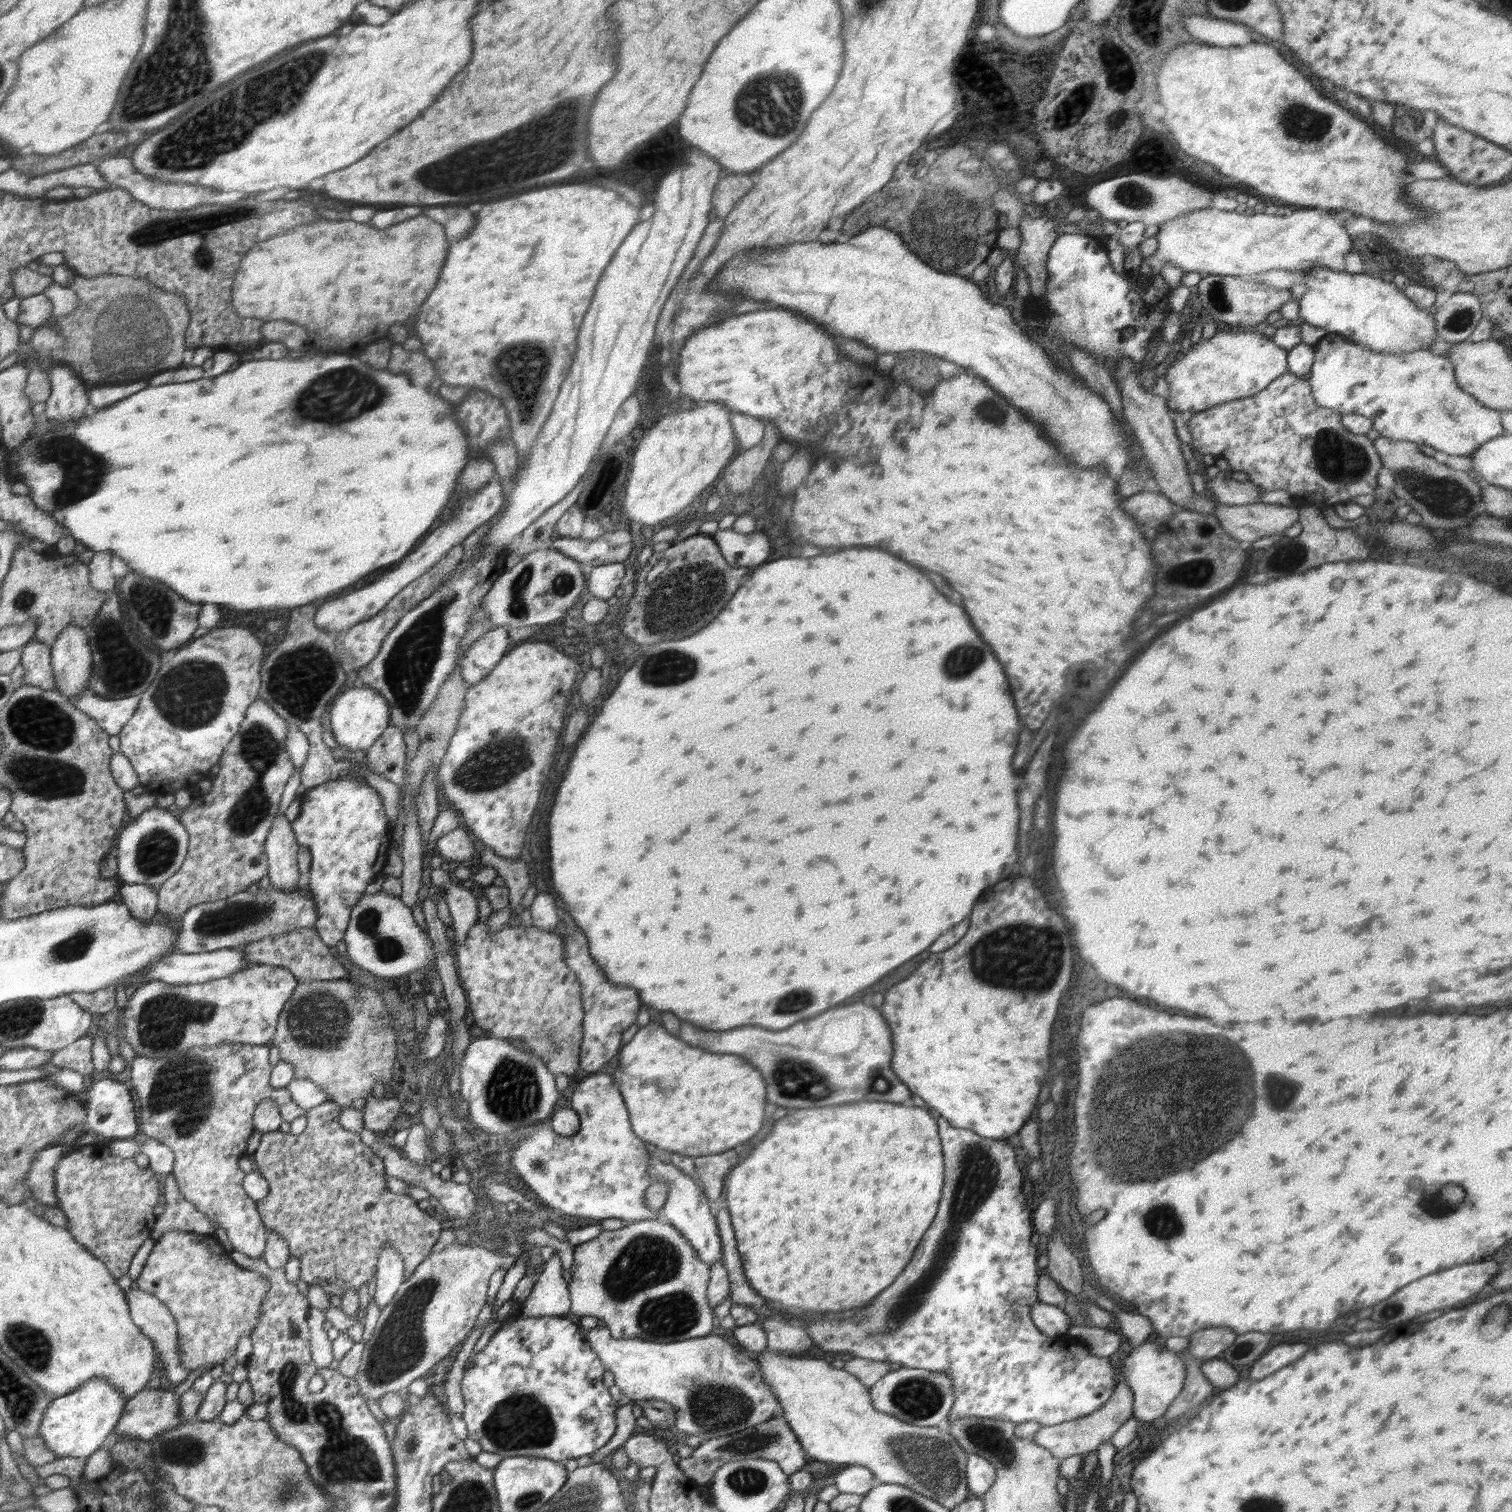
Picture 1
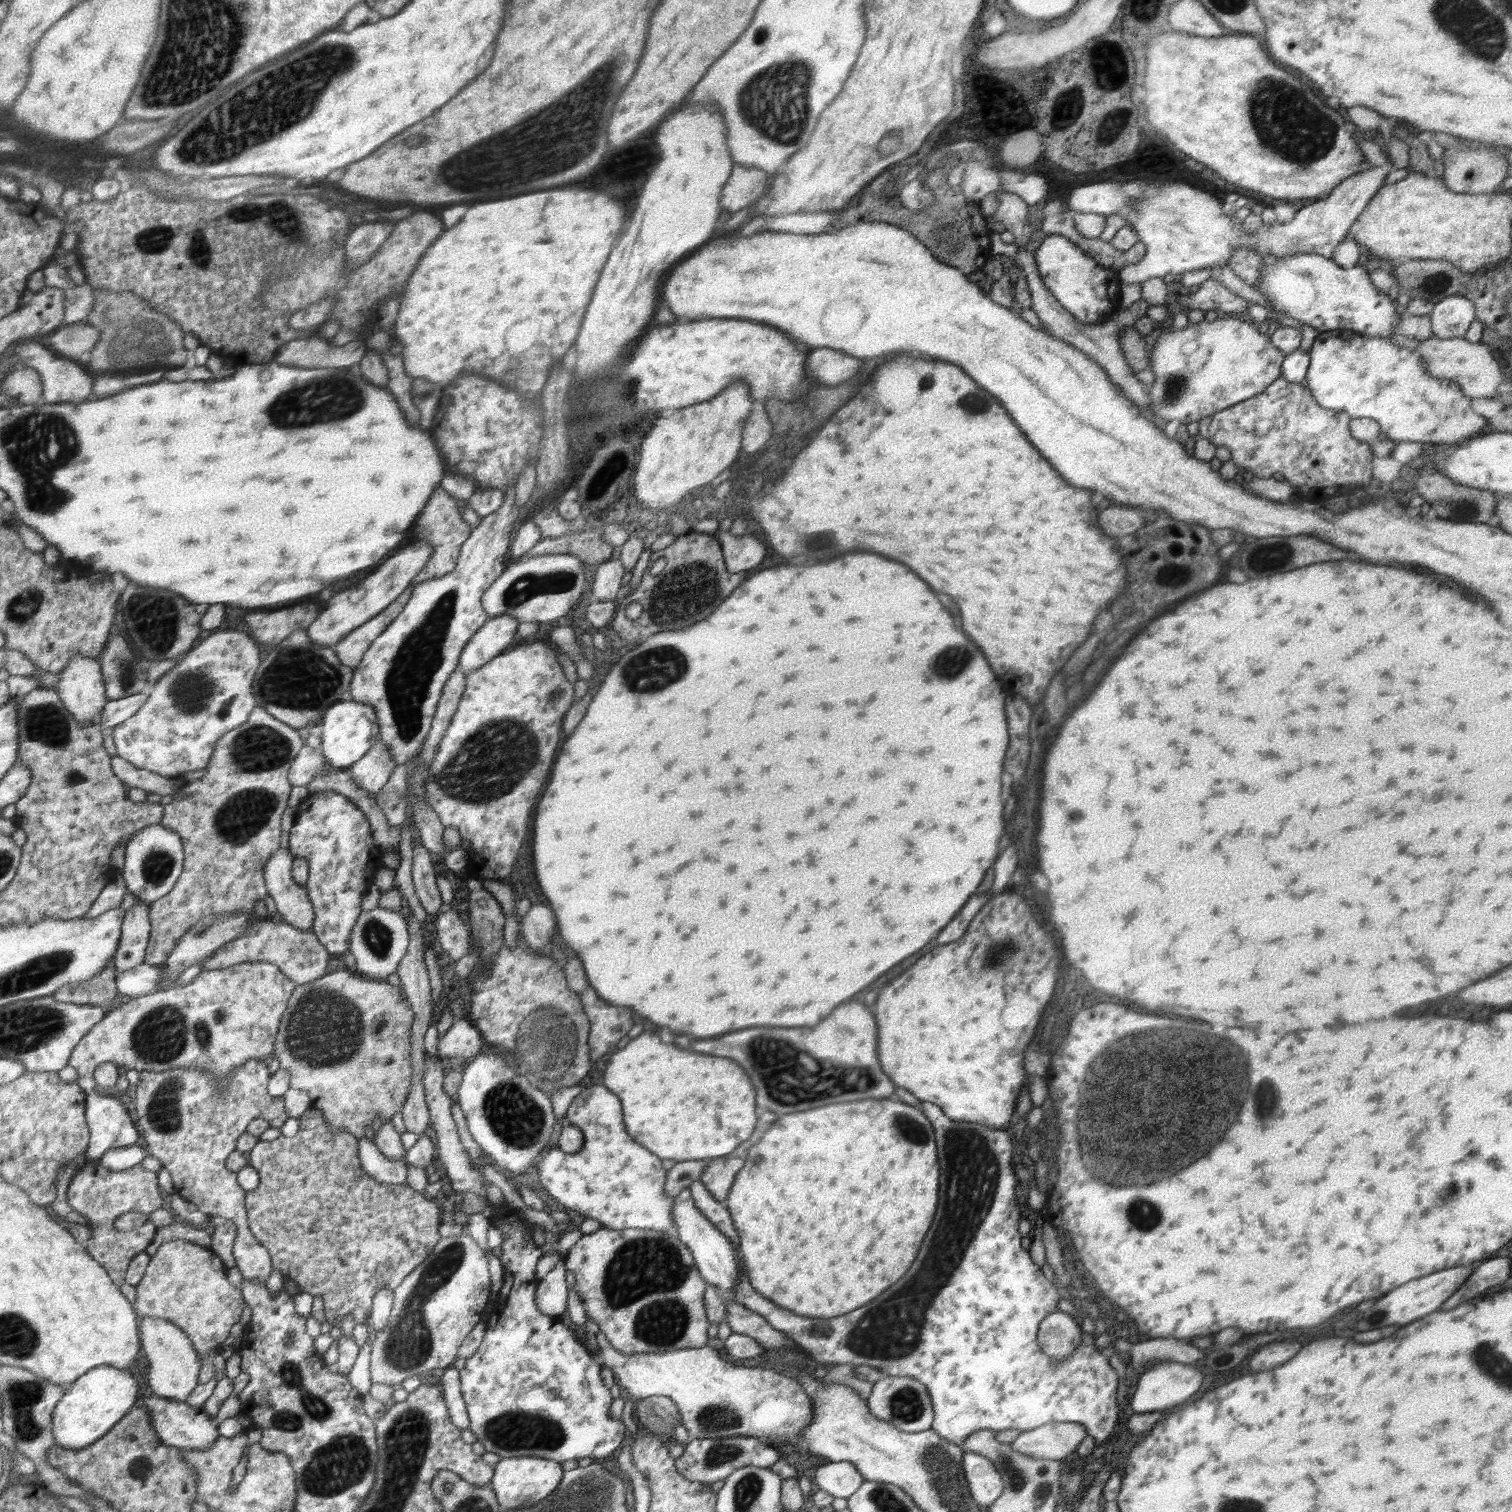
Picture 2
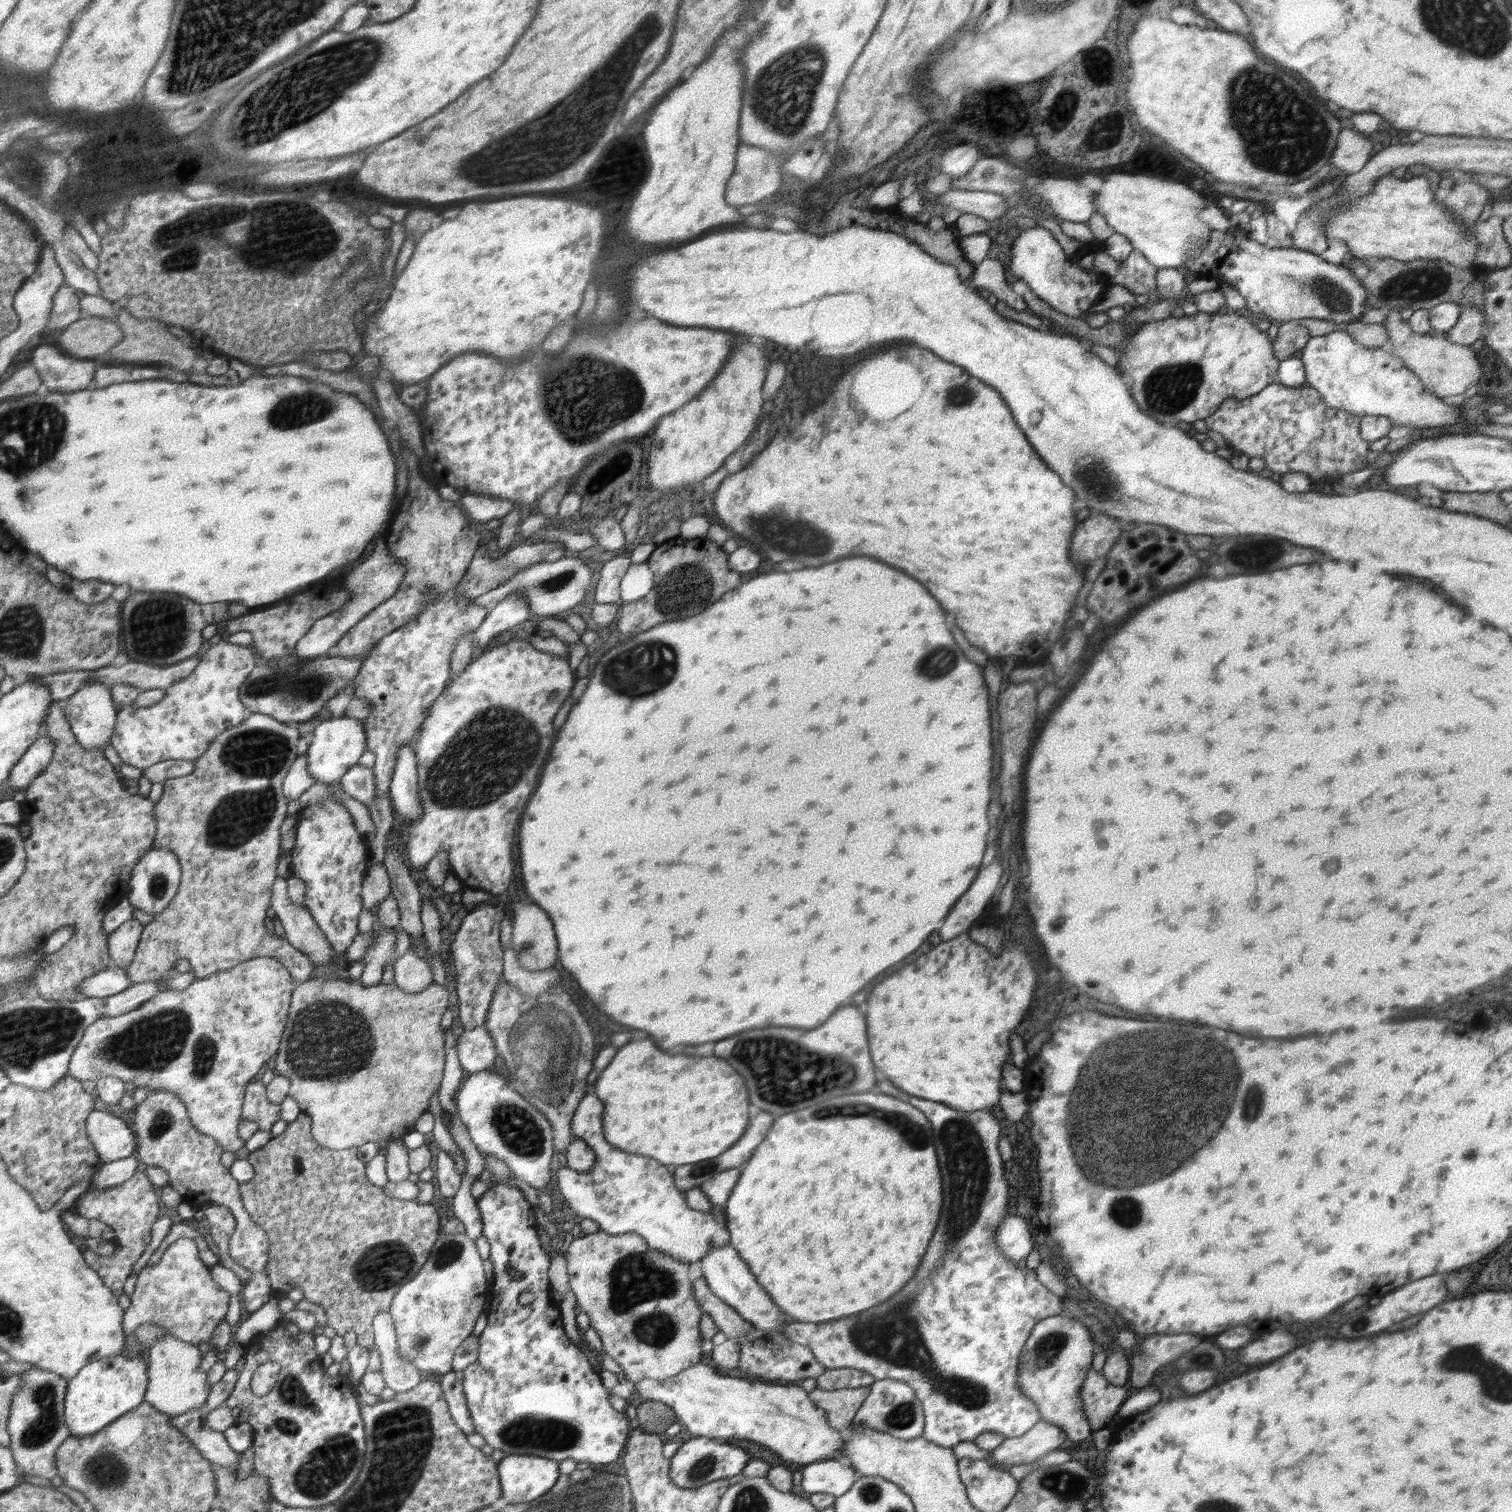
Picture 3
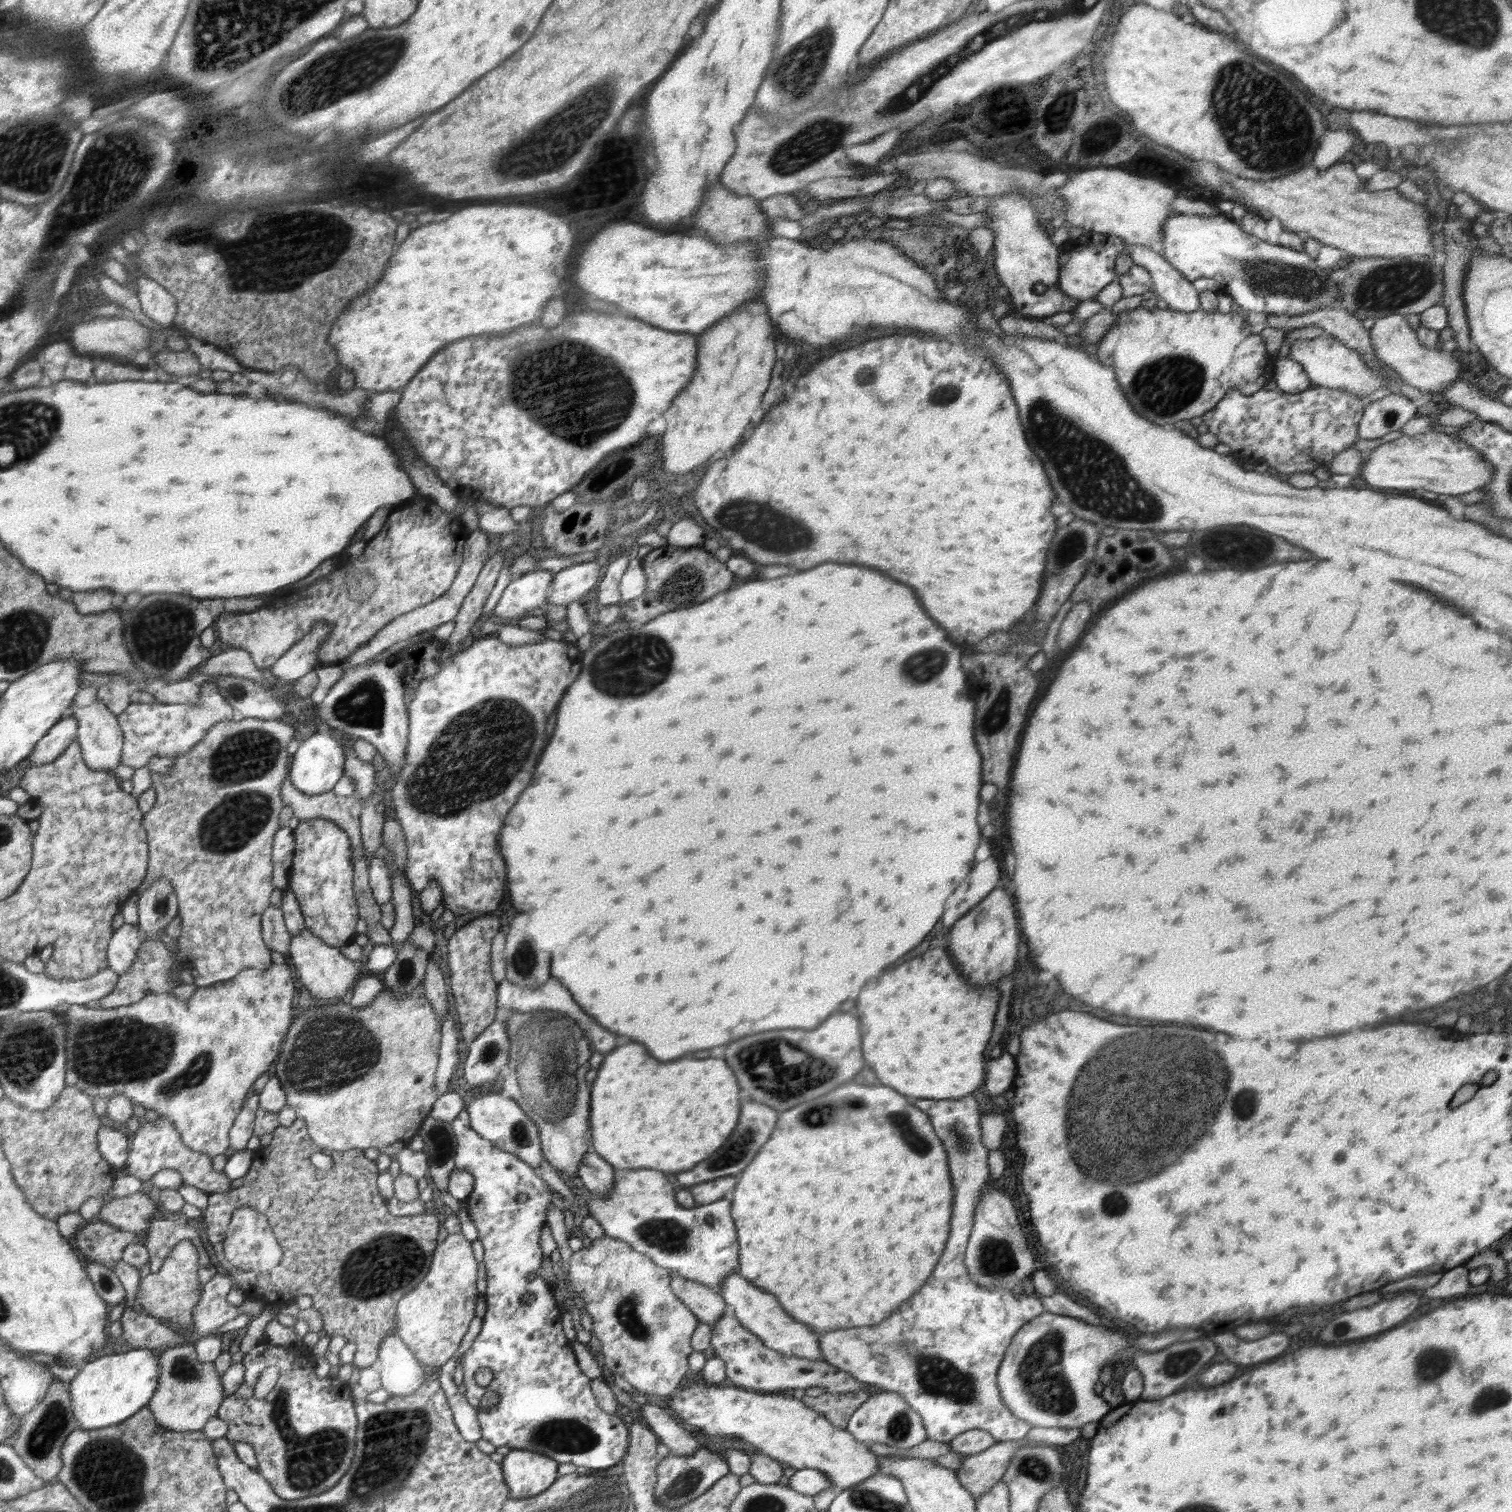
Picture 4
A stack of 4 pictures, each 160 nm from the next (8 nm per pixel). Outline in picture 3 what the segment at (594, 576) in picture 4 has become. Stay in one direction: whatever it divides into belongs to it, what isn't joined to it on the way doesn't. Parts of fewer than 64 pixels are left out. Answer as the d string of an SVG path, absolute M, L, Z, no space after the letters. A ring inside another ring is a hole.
M570 554L554 562L537 562L515 574L508 582L499 584L498 588L478 596L473 602L474 605L489 609L491 606L495 606L497 602L502 601L504 597L508 597L508 594L512 596L513 592L517 592L516 594L520 594L527 600L532 617L555 616L558 612L570 610L578 602L582 602L584 594L590 588L590 582L592 580L590 580L588 566L581 559L578 560L578 556Z

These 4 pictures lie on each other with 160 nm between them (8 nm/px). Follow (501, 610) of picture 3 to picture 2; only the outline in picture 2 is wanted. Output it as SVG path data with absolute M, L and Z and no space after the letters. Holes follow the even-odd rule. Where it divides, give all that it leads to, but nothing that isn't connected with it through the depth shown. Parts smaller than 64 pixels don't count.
M507 614L489 617L467 642L458 664L466 676L465 689L423 781L426 800L436 811L442 826L455 826L461 838L470 842L468 864L474 862L489 871L489 875L481 876L479 881L502 881L510 874L520 852L520 842L528 830L530 812L538 802L544 786L542 782L548 778L554 764L562 718L574 700L574 686L564 678L550 644L545 640L515 644L518 625L517 620ZM556 690L562 694L552 702L550 696Z

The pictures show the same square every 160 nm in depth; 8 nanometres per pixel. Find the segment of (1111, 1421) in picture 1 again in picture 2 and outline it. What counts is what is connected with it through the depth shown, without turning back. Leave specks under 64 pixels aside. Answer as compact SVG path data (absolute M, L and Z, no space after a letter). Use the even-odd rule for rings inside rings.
M1052 1422L1033 1430L1022 1431L1010 1446L1012 1451L1028 1457L1061 1462L1078 1450L1078 1445L1082 1444L1086 1436L1086 1428L1080 1424Z

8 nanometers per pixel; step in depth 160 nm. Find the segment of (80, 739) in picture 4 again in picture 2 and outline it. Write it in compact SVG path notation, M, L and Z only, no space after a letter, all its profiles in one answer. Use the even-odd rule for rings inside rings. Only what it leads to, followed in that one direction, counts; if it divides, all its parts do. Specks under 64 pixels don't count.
M75 654L59 673L55 689L78 722L99 723L107 703L98 658Z

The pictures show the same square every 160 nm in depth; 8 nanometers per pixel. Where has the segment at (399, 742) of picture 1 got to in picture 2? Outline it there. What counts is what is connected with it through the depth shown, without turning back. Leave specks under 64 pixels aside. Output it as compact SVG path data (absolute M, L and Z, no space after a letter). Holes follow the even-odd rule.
M377 740L360 760L351 764L349 772L351 779L360 788L367 790L369 796L375 797L397 766L386 745L382 745L380 740Z

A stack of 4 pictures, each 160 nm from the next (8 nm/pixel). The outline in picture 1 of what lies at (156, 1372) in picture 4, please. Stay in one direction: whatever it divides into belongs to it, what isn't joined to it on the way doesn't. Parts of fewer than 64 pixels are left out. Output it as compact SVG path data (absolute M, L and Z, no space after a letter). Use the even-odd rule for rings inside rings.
M96 1377L80 1385L71 1393L55 1399L48 1405L38 1428L48 1450L59 1457L89 1456L96 1452L106 1438L111 1438L123 1416L125 1396L108 1379Z

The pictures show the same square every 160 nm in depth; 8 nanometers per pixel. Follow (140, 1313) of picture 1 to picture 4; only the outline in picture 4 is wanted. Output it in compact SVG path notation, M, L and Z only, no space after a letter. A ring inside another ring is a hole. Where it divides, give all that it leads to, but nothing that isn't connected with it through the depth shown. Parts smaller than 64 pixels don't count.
M194 1344L165 1347L159 1351L159 1358L160 1385L148 1404L156 1423L168 1431L202 1431L211 1418L218 1415L226 1399L222 1376L214 1362L200 1360Z

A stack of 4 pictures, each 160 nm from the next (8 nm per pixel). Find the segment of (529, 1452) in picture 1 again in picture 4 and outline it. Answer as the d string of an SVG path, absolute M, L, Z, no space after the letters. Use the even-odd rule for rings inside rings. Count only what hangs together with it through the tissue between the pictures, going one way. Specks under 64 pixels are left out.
M466 1109L460 1111L451 1125L457 1140L455 1168L469 1172L475 1180L472 1192L465 1200L467 1212L478 1230L477 1240L482 1243L483 1262L487 1270L487 1305L482 1329L461 1358L465 1397L476 1409L482 1439L492 1442L496 1447L530 1450L555 1459L556 1462L573 1463L577 1467L594 1470L610 1468L612 1464L618 1464L626 1456L626 1448L630 1448L628 1428L618 1416L612 1418L608 1412L596 1406L590 1390L590 1378L582 1374L576 1364L574 1349L571 1347L572 1337L562 1334L562 1314L554 1296L548 1292L549 1284L536 1274L542 1264L542 1250L538 1242L546 1222L546 1212L552 1206L552 1190L550 1186L546 1188L546 1181L540 1180L527 1162L510 1151L494 1146L481 1136L471 1126L471 1118ZM520 1194L526 1194L524 1202L518 1200ZM528 1292L534 1295L534 1300L530 1304L522 1303L522 1297ZM480 1368L492 1370L493 1378L488 1386L479 1386L474 1381L474 1374ZM574 1454L582 1456L576 1463L572 1460Z

